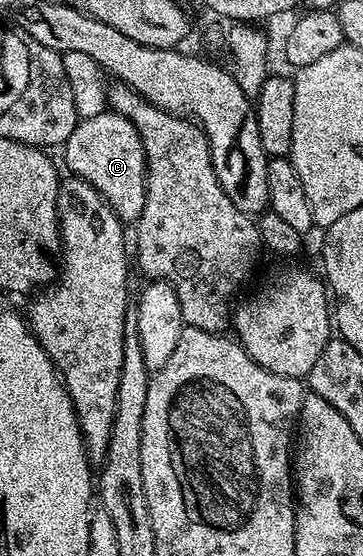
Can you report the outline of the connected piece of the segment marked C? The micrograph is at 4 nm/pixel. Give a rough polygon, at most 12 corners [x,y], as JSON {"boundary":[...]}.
{"boundary":[[123,115],[78,120],[65,165],[135,223],[145,148]]}

